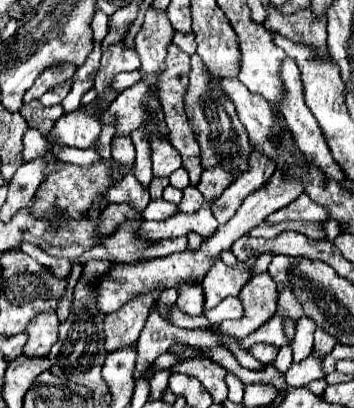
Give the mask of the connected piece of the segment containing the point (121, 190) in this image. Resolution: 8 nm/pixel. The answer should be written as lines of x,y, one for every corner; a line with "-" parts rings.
130,172
118,185
108,189
106,199
108,199
108,203
112,203
112,201
130,201
132,205
136,205
136,209
144,211
148,201
150,201
150,193
148,193
148,187
144,187
134,177
134,173

